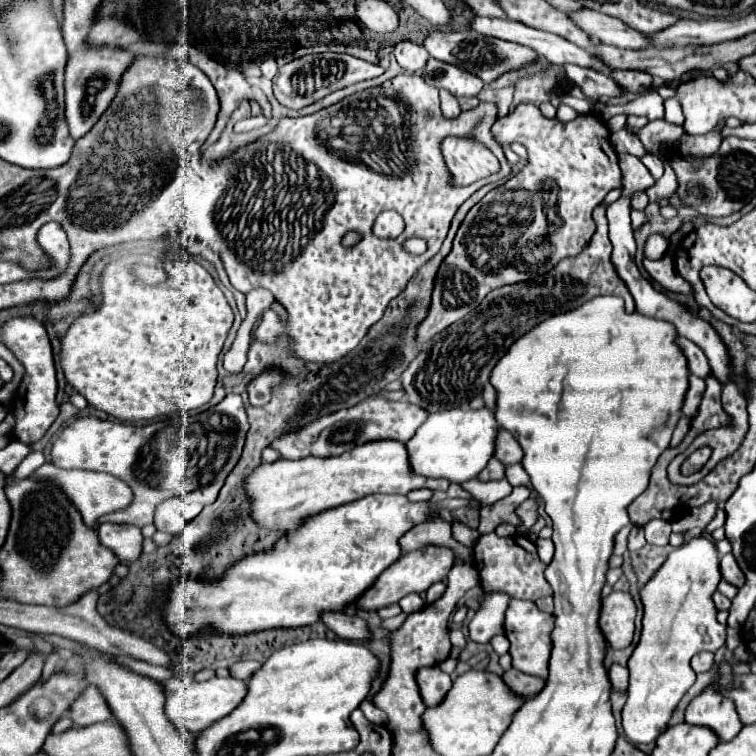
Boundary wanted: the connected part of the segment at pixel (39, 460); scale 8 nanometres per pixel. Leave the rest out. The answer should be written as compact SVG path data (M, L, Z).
M30 452L20 464L18 464L18 468L10 474L10 476L6 476L6 484L10 484L10 482L14 482L14 478L16 480L20 480L20 478L28 478L36 468L40 468L44 464L44 454L42 452Z

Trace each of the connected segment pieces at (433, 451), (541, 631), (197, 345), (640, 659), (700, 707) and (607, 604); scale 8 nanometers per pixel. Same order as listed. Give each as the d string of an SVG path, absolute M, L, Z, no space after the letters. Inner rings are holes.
M452 408L438 414L430 414L428 420L416 430L416 434L406 442L408 464L414 474L426 478L446 478L448 482L468 482L478 476L478 472L488 464L494 454L494 434L498 424L494 412L488 408Z
M514 600L510 604L510 610L506 612L506 624L504 624L506 636L510 640L510 656L512 666L518 668L524 674L534 674L538 678L548 676L548 658L552 652L552 630L554 630L554 616L538 610L534 602L528 600Z
M132 254L106 264L100 276L100 308L78 316L70 324L66 336L62 338L60 352L64 376L90 406L104 410L121 421L152 420L162 414L200 408L212 398L216 384L216 360L234 322L234 314L214 278L198 262L174 260L158 264L168 272L168 280L162 288L148 288L136 282L128 270L132 262L152 262L152 256Z
M694 538L682 544L680 548L672 550L666 562L654 572L654 576L644 586L640 586L638 592L644 604L642 634L638 646L634 648L634 654L628 660L630 686L628 686L628 700L622 708L622 730L632 744L650 744L666 730L666 724L676 704L696 680L696 674L690 668L692 656L704 650L716 652L720 646L724 646L726 626L718 624L716 606L712 602L712 594L718 590L720 580L722 580L722 572L720 572L720 556L716 546L708 538Z
M704 690L690 702L690 706L686 708L684 722L714 730L720 742L730 742L742 728L734 704L728 698L718 696L714 690Z
M612 592L602 600L600 630L614 650L626 648L634 638L636 604L628 592Z

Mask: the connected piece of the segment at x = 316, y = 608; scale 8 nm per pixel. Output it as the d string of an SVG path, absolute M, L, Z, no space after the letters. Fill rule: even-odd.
M372 494L358 502L338 506L338 510L326 510L326 514L310 518L310 522L302 526L304 530L296 530L290 538L280 538L274 550L242 558L242 562L234 566L234 572L230 570L230 574L218 578L218 582L198 582L184 574L172 588L170 602L164 606L166 624L172 626L172 630L182 638L190 638L196 630L208 624L224 634L314 624L318 622L320 610L342 610L346 604L352 604L358 594L376 581L382 570L404 554L400 538L430 518L434 518L430 502L410 502L406 496L398 494Z

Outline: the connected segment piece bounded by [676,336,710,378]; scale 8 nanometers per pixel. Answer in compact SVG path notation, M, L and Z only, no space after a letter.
M678 336L676 342L678 342L682 354L684 354L686 360L688 360L688 370L690 370L692 374L700 376L700 378L706 378L706 374L710 372L710 366L708 366L708 358L706 358L706 354L704 354L694 342L688 342L686 338L680 338L680 336Z

